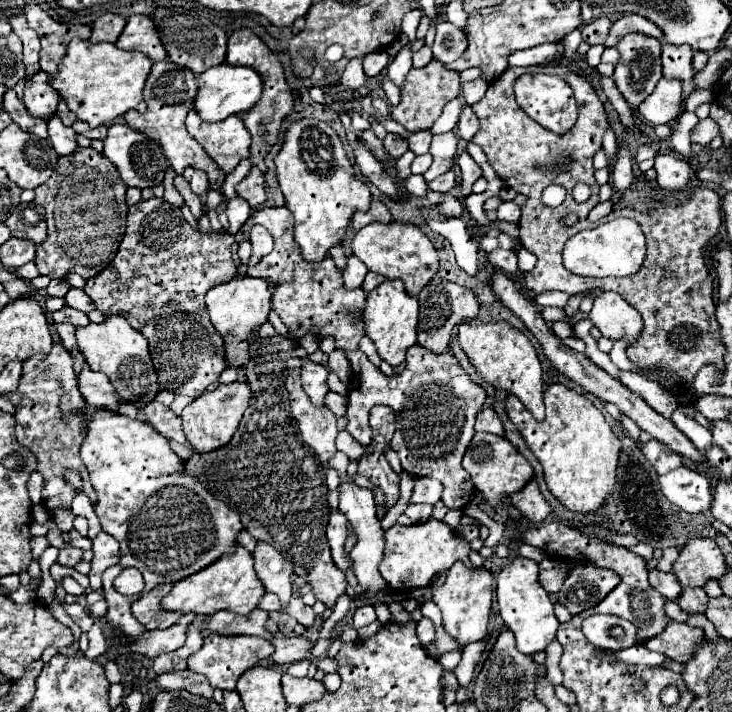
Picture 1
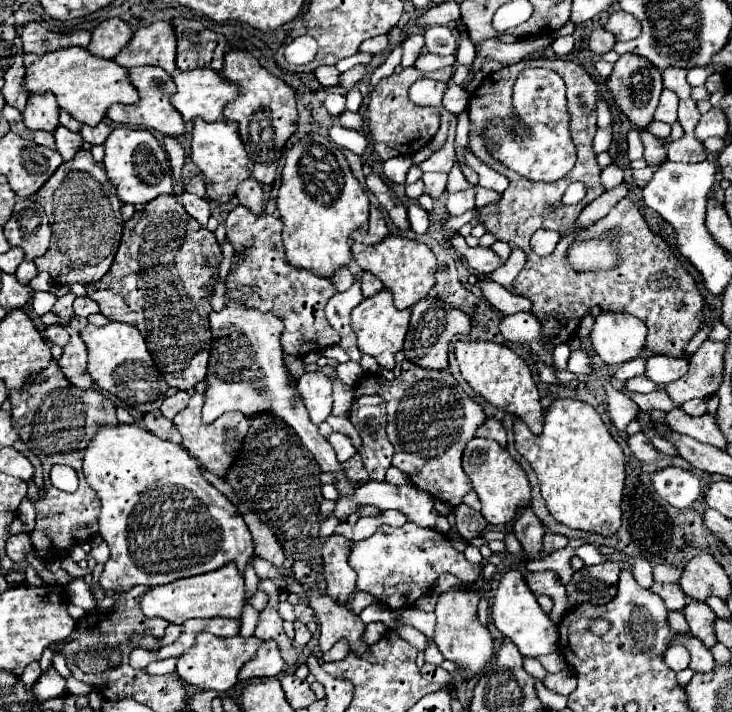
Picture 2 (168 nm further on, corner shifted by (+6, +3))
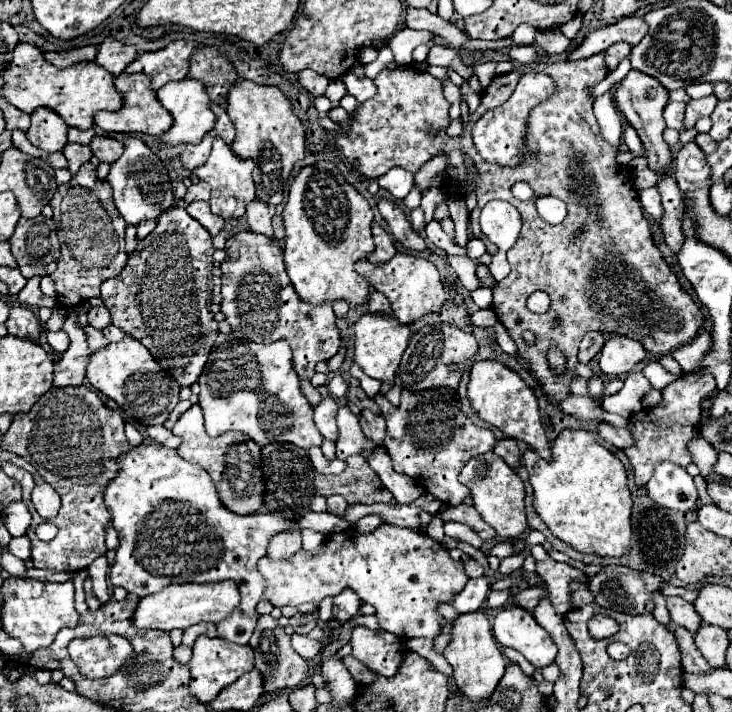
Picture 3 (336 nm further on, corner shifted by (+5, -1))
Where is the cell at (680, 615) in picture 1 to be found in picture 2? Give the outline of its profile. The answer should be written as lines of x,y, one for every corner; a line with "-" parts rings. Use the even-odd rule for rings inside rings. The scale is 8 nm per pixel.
669,612
669,626
671,632
689,632
689,626
685,624
685,616
681,612

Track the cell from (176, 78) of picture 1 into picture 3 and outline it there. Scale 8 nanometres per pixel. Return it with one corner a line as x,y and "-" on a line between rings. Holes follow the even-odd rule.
122,72
122,76
114,78
114,86
122,94
124,104
118,112
96,112
94,114
94,124
100,130
122,132
122,134
134,134
136,132
136,134
152,134
152,136
160,136
162,132
166,132
166,128
172,124
170,112
166,112
166,108
162,108
162,104
158,104
156,92
150,88
150,78
148,76

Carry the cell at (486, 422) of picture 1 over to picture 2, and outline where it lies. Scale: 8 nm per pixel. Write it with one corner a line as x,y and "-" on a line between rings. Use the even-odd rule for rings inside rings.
485,418
485,422
477,428
477,436
479,436
479,438
495,440
495,442
499,442
501,446
507,444
507,440
505,440
505,428
503,428
501,422
495,420
495,418

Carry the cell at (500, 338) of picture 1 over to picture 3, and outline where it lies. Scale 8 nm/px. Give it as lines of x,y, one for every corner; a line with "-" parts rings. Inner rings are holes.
492,360
476,362
470,372
468,400
474,408
474,412
484,422
502,430
506,438
528,444
534,452
538,452
544,460
550,462
550,444
546,440
546,434
544,434
544,428
540,422
540,412
538,412
538,402
536,402
534,390
530,386
526,386
526,382
516,372
512,372
510,368
506,368
500,362
492,362

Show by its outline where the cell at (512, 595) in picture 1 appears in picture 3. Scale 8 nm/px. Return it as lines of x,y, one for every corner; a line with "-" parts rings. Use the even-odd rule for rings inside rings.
524,608
500,610
492,630
502,646
518,650
534,668
544,668
556,658
556,644
550,634

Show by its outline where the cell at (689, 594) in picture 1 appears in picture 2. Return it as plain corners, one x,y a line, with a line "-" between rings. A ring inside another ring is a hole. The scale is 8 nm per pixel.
689,598
683,608
683,614
687,618
693,636
701,636
701,640
705,640
705,646
711,648
715,644
715,632
713,632
715,612
705,602

